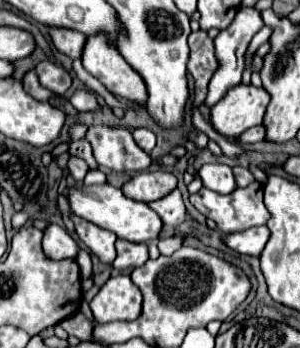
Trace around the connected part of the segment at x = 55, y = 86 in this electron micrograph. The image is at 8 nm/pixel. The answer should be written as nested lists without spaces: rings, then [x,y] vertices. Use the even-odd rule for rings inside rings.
[[[41,61],[37,67],[37,77],[39,77],[39,83],[43,87],[47,87],[49,91],[57,93],[57,95],[65,95],[71,87],[71,75],[61,67],[61,65],[55,65],[51,61]]]

